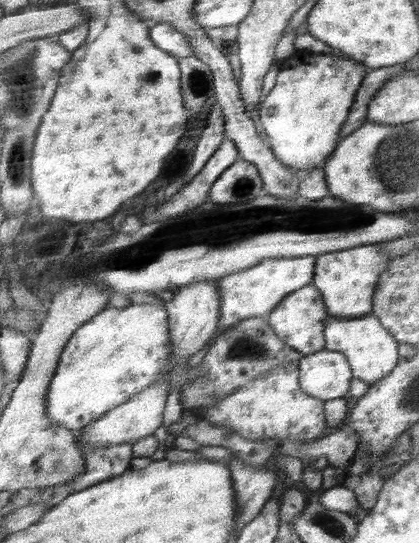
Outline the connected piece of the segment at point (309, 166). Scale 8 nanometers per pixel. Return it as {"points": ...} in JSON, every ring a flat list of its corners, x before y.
{"points":[[296,49,285,63,289,63,289,68,278,74,277,84,265,99,258,119,268,135,268,143,283,163,297,173,312,172,326,167,338,149,341,131,350,119,359,89,369,73,363,61,349,59,343,53,326,55]]}

